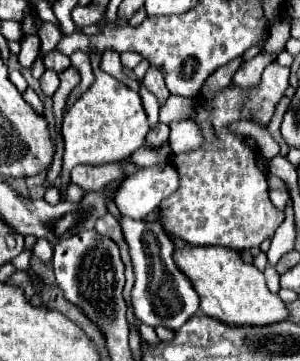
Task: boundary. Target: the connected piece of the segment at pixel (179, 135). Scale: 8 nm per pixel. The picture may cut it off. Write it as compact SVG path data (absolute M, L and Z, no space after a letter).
M173 121L173 123L169 123L169 127L171 127L169 145L171 145L173 153L197 149L205 141L199 127L193 121Z

